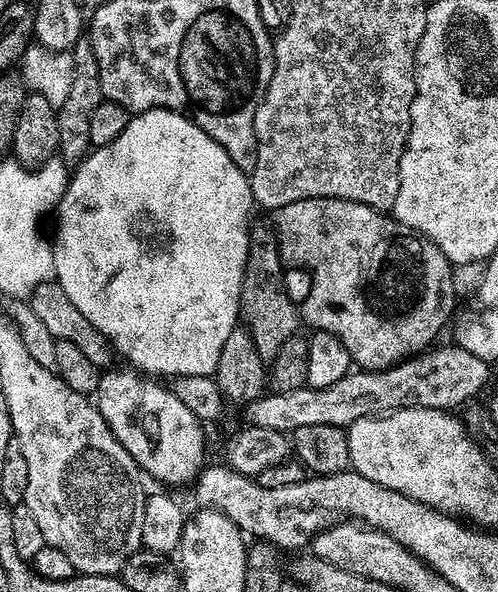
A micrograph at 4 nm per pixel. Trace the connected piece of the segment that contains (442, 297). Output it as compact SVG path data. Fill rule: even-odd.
M307 198L306 200L294 200L290 204L280 206L274 211L274 229L276 239L280 245L280 256L285 263L296 266L309 266L312 269L312 287L308 290L308 295L304 298L304 303L299 303L298 309L305 323L312 325L313 331L325 330L331 334L336 334L342 344L350 352L353 363L362 370L387 370L390 366L395 366L419 352L424 352L433 345L432 342L440 334L440 329L448 322L448 317L452 314L452 309L456 306L456 282L452 279L454 267L448 258L429 238L418 233L414 228L402 224L391 213L383 210L375 210L366 204L358 204L354 200L342 200L341 198Z

